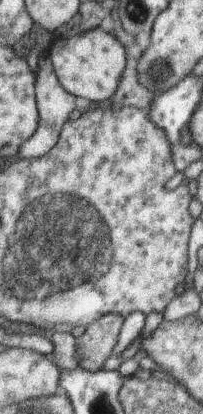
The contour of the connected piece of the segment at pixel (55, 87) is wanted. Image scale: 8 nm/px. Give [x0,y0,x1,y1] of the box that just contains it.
[19,61,82,159]

